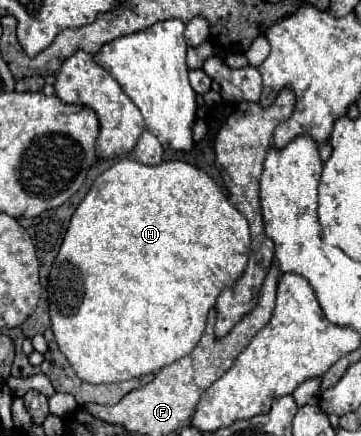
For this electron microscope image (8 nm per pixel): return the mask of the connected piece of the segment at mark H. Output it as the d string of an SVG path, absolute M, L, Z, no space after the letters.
M163 155L162 163L156 167L150 167L140 161L124 157L124 159L116 161L110 169L106 169L94 181L92 189L86 193L86 197L74 211L68 231L66 231L66 237L64 237L64 243L52 263L50 279L48 279L48 301L50 302L50 329L54 333L58 349L64 353L64 357L68 359L68 363L72 365L76 375L82 381L94 383L94 385L120 383L120 381L128 381L128 379L142 377L148 373L156 373L158 369L172 365L180 357L188 355L196 347L196 343L200 341L200 337L204 333L208 311L216 305L216 299L224 289L236 285L236 281L240 279L240 275L246 269L248 255L250 255L248 221L238 213L238 209L232 203L228 203L226 195L218 189L218 185L204 171L200 171L182 160L163 162Z

